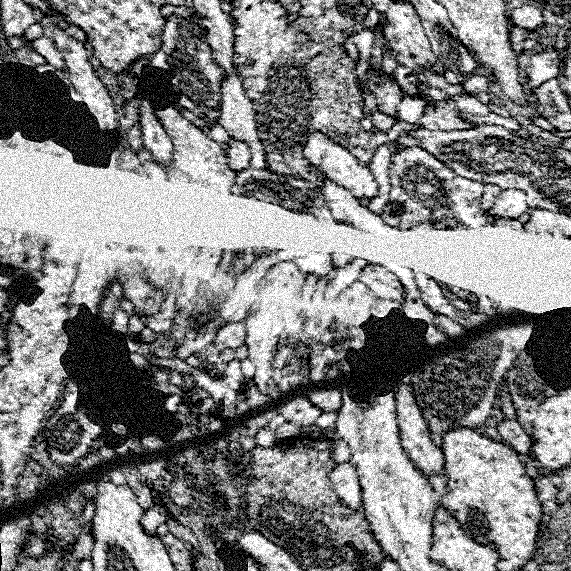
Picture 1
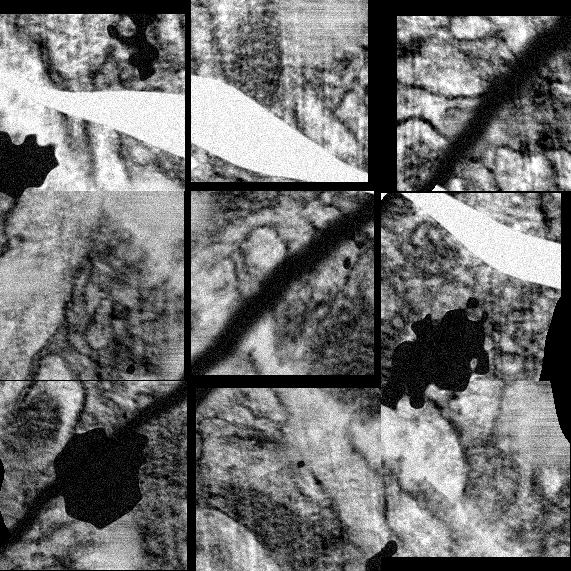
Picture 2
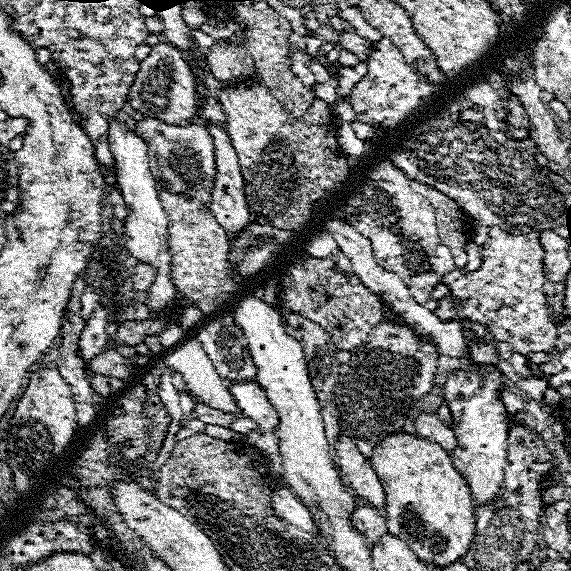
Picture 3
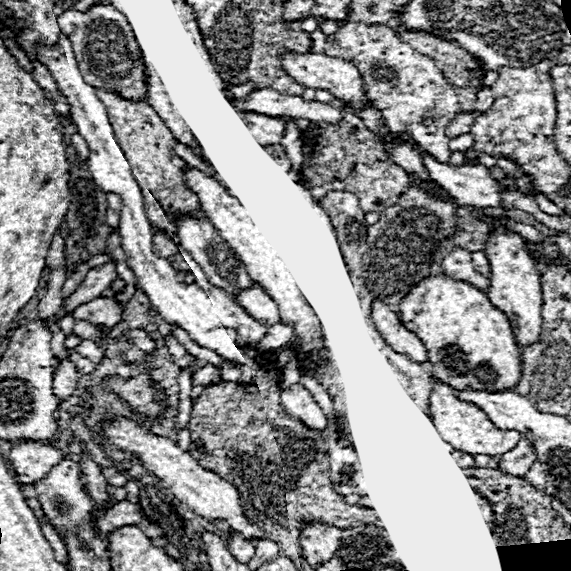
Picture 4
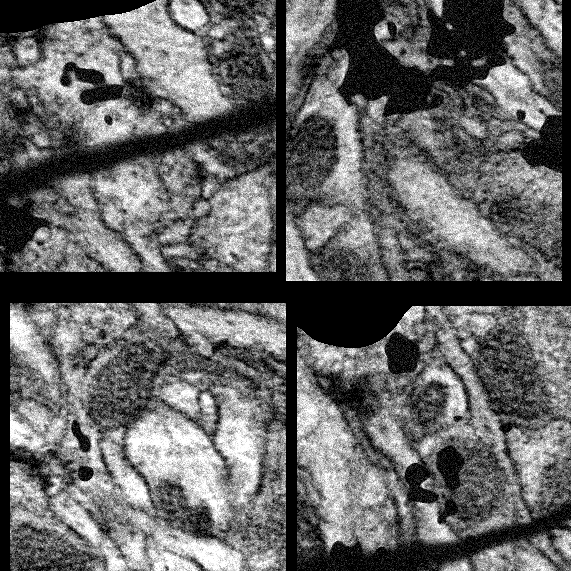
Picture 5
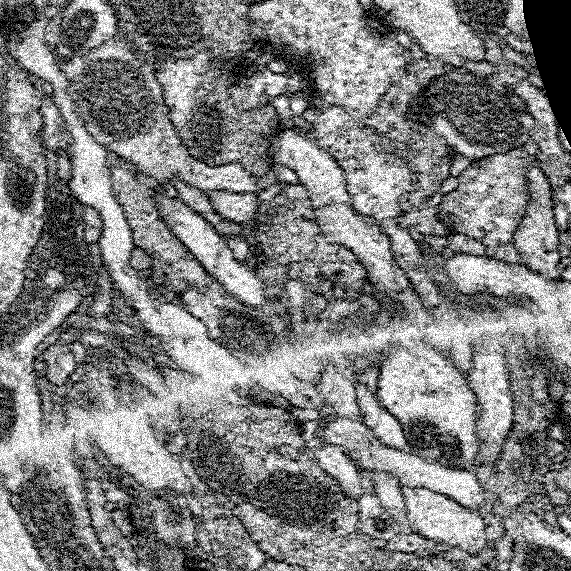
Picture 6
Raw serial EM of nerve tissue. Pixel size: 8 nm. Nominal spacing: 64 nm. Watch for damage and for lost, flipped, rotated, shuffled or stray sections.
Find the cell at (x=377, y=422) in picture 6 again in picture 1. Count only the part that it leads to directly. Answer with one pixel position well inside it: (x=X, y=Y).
(x=416, y=436)

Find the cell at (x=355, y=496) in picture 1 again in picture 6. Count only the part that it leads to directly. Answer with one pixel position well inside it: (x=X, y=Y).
(x=334, y=462)

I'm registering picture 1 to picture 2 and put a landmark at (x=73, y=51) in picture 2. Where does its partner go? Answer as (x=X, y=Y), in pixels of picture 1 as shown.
(x=115, y=45)

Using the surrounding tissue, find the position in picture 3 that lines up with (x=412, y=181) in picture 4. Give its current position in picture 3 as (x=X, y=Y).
(x=385, y=323)

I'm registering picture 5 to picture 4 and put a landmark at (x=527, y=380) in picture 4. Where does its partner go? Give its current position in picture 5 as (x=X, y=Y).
(x=242, y=532)

